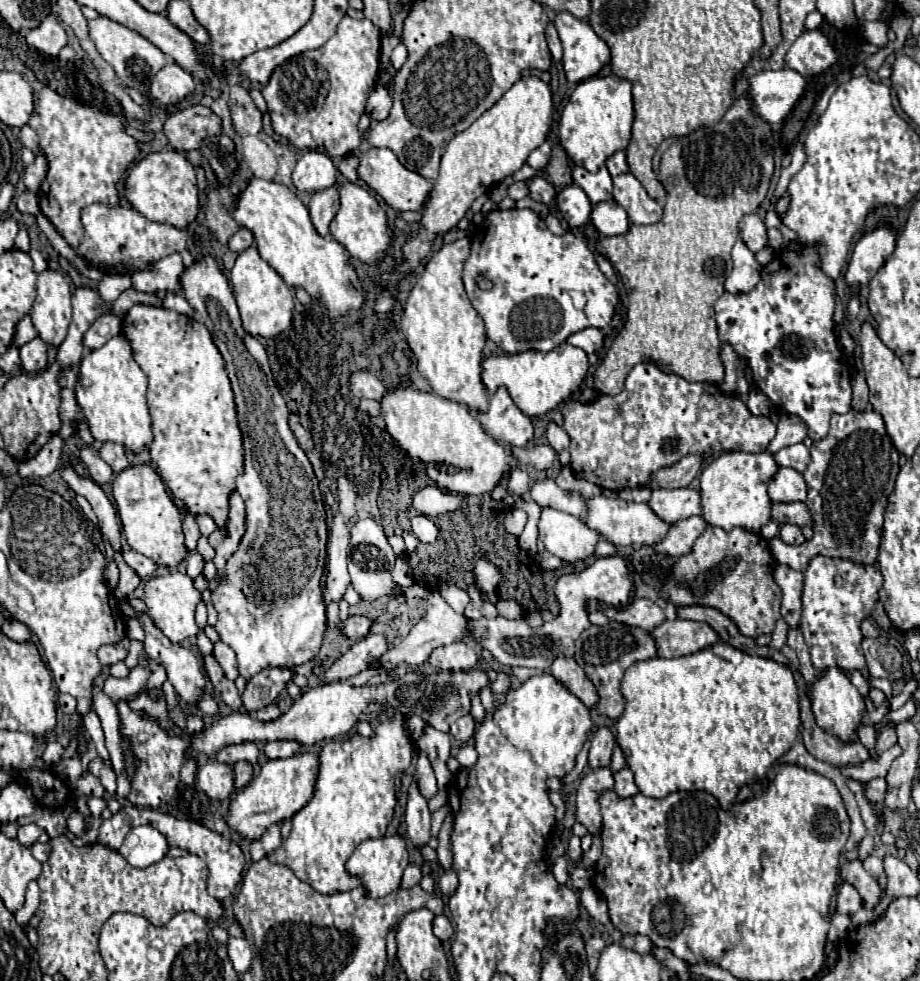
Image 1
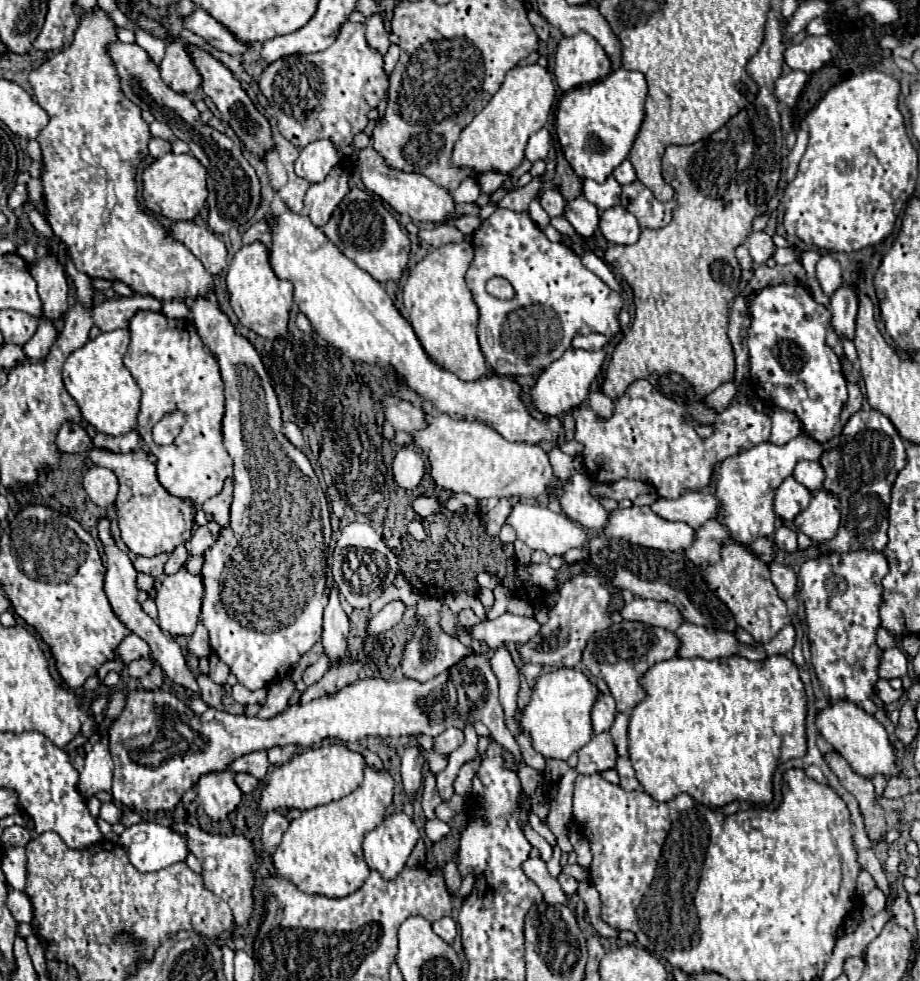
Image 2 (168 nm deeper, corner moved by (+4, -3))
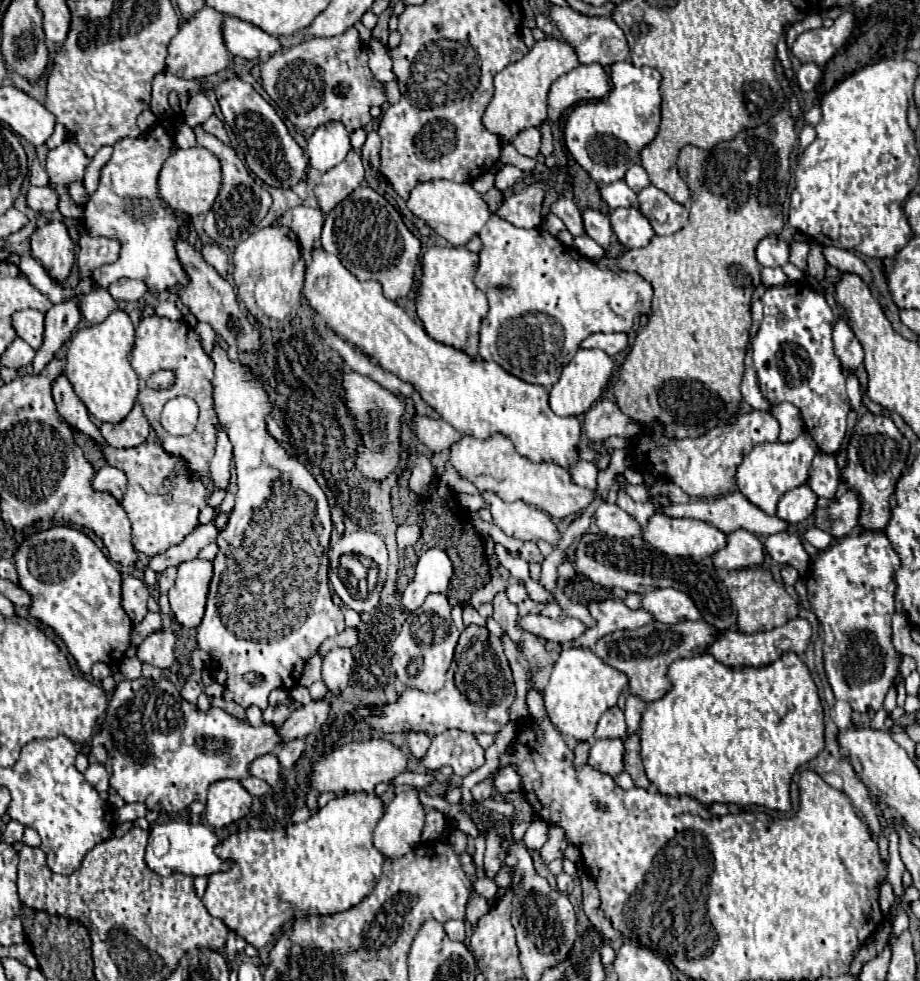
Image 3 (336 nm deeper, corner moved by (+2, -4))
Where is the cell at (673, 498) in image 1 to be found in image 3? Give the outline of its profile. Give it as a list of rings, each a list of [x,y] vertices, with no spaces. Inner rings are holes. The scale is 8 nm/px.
[[[730,492],[730,494],[724,494],[720,498],[710,498],[710,500],[690,500],[686,504],[670,504],[670,506],[662,506],[660,508],[662,514],[666,516],[672,516],[672,518],[696,518],[696,520],[704,520],[712,526],[716,526],[718,530],[726,532],[728,530],[736,530],[736,528],[744,528],[752,534],[762,534],[762,536],[770,536],[770,534],[776,534],[776,532],[782,532],[788,528],[788,522],[776,518],[776,516],[766,516],[760,508],[756,508],[754,504],[750,504],[740,492]]]

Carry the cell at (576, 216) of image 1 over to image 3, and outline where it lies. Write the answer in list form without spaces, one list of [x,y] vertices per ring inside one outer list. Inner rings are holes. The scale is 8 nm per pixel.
[[[584,210],[582,212],[582,220],[584,220],[584,230],[586,234],[596,240],[602,248],[608,248],[610,244],[610,238],[612,238],[612,226],[610,226],[610,220],[598,212],[598,210]]]

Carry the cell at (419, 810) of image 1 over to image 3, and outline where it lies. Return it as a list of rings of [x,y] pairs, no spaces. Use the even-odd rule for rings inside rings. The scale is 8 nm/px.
[[[408,734],[408,748],[410,748],[410,754],[420,762],[426,754],[430,746],[430,736],[426,734]]]

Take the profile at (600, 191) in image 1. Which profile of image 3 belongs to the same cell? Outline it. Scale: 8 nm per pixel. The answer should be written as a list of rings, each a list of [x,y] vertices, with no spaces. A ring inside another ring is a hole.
[[[624,180],[600,186],[600,196],[612,210],[620,206],[636,206],[636,192],[628,188]]]

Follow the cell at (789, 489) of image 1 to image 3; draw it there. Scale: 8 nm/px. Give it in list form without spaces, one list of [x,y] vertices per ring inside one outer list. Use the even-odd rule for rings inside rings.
[[[802,484],[798,488],[792,488],[778,502],[778,518],[790,524],[798,524],[814,512],[816,500],[818,496],[810,490],[810,486]]]

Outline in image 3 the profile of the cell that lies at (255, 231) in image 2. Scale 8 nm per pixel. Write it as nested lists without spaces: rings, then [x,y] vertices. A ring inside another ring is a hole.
[[[296,206],[284,212],[280,218],[276,218],[274,226],[286,226],[296,240],[304,246],[306,252],[312,250],[312,246],[320,244],[320,232],[322,232],[322,210],[320,208],[306,208]]]

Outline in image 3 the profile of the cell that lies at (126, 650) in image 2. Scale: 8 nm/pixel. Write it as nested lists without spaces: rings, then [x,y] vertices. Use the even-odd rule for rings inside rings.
[[[162,630],[150,634],[136,650],[140,662],[152,664],[156,668],[170,668],[176,660],[176,634],[172,630]]]

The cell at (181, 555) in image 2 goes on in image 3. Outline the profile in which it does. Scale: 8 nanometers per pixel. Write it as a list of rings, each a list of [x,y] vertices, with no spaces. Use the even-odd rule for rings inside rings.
[[[170,566],[170,568],[166,568],[162,574],[160,574],[160,578],[158,578],[158,586],[164,590],[164,592],[168,592],[168,588],[174,584],[174,580],[176,580],[176,566]]]

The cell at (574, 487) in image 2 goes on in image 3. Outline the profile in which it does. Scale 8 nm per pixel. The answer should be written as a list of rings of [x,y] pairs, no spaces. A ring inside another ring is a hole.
[[[602,502],[594,512],[594,522],[598,530],[610,538],[630,538],[642,534],[642,526],[616,504]]]

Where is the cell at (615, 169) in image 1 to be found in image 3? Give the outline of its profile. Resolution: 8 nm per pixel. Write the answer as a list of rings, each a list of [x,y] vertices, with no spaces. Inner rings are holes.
[[[634,164],[634,166],[626,172],[624,180],[626,180],[626,184],[628,184],[632,190],[642,190],[642,188],[646,188],[646,186],[650,184],[648,174],[646,174],[646,170],[644,170],[640,164]]]

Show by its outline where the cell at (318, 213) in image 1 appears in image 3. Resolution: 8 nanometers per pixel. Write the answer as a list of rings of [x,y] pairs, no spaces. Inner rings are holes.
[[[350,150],[344,162],[330,168],[322,180],[316,184],[314,194],[318,198],[318,206],[324,214],[328,214],[332,208],[336,208],[354,188],[360,186],[364,180],[364,166],[362,158],[356,150]]]

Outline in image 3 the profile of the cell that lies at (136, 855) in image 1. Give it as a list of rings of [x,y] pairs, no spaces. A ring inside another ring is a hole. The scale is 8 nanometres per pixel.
[[[168,822],[168,824],[154,824],[150,828],[148,846],[146,846],[146,864],[150,870],[158,872],[160,876],[170,876],[174,872],[182,872],[188,876],[208,876],[216,870],[226,870],[228,862],[222,862],[214,854],[218,838],[212,828],[204,824],[184,824],[184,822]]]

